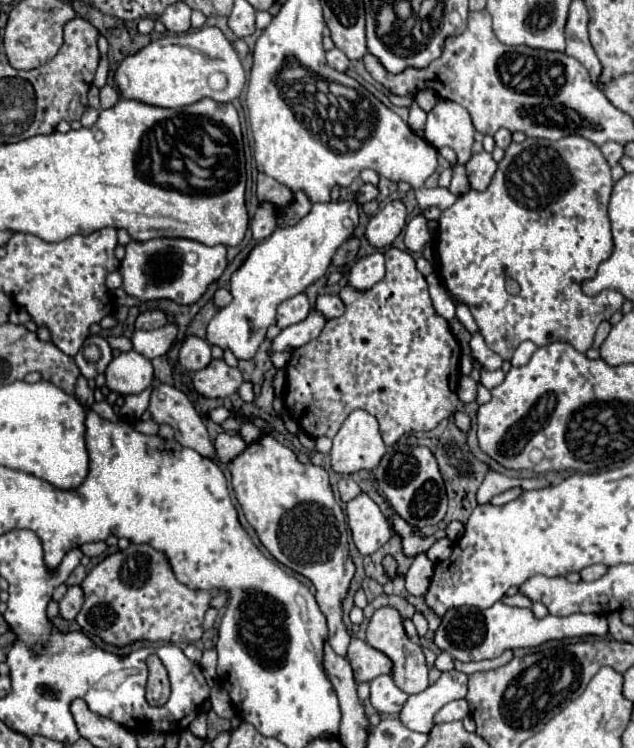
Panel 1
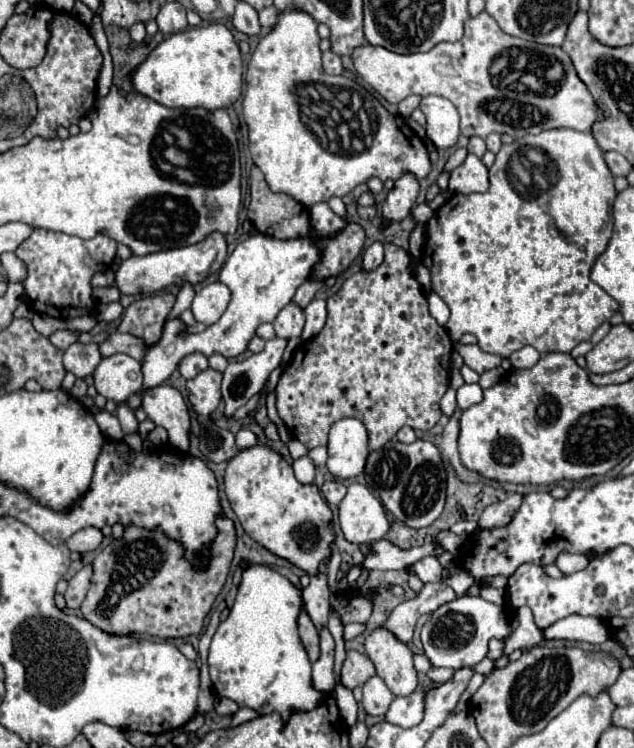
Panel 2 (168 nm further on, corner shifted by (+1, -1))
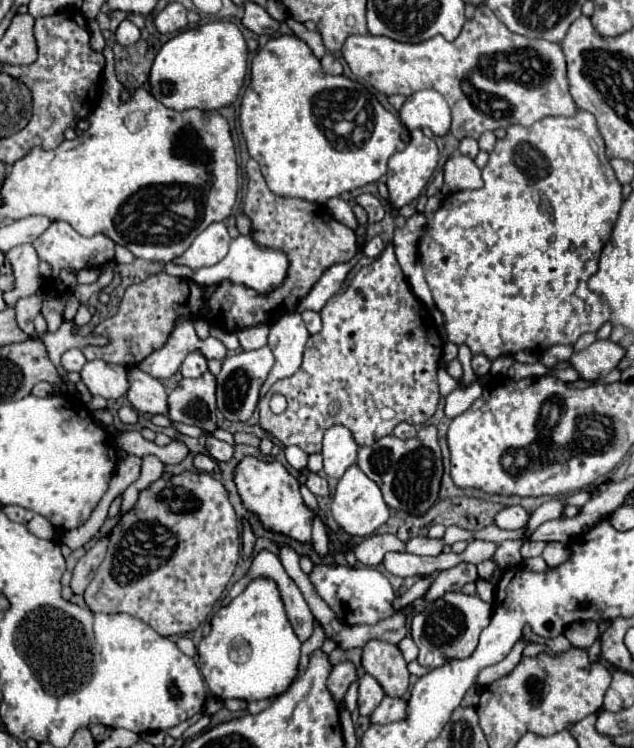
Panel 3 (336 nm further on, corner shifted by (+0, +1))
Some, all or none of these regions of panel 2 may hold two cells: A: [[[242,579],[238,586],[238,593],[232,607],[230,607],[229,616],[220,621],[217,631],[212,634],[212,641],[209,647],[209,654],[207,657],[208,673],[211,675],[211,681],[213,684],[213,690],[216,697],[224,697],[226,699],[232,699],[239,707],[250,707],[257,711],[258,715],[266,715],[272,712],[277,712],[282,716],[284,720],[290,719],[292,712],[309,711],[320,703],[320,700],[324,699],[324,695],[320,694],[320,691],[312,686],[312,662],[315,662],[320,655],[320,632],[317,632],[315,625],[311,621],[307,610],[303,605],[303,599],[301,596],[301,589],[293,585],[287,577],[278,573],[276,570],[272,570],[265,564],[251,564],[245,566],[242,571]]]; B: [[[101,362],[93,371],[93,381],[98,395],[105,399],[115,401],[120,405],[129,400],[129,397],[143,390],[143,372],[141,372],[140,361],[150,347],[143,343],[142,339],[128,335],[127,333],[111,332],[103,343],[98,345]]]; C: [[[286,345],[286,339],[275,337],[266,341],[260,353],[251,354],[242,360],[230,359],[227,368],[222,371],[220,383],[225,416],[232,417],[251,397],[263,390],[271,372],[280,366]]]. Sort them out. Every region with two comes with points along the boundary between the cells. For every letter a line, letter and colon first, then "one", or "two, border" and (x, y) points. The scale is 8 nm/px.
A: two, border (303, 605), (299, 609), (296, 626), (300, 642), (307, 658), (311, 662)
B: two, border (102, 358), (110, 354), (123, 352), (139, 362)
C: one

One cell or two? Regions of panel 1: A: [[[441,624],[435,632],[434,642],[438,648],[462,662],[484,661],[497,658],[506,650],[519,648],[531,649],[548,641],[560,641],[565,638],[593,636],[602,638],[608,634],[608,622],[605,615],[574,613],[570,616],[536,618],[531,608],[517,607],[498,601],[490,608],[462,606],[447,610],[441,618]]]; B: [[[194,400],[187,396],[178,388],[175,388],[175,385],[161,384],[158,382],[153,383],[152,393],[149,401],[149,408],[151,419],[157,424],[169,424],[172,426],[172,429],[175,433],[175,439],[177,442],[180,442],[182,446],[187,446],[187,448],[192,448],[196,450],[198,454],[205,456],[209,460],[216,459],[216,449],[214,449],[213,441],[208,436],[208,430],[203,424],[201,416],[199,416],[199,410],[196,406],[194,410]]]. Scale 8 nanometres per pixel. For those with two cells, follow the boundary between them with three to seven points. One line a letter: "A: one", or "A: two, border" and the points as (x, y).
A: one
B: one

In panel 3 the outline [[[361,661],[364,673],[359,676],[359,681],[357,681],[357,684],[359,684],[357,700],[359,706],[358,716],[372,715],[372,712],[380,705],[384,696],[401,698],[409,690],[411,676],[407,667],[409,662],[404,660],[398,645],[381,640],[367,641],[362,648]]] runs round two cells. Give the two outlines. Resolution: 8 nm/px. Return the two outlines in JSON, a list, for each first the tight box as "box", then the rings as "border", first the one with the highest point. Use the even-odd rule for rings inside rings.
[{"box":[362,640,410,698],"border":[[[370,640],[363,645],[362,670],[380,683],[386,696],[401,698],[409,690],[410,671],[398,645]]]},{"box":[357,673,386,716],"border":[[[365,673],[359,676],[359,692],[358,692],[358,706],[359,710],[357,715],[370,716],[372,712],[380,705],[386,692],[380,686],[380,683],[372,675]]]}]

